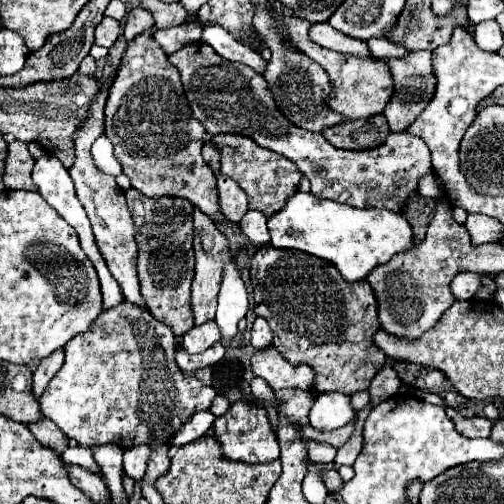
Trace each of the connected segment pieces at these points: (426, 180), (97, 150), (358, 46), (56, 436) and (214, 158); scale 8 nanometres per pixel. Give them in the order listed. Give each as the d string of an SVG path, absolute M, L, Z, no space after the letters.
M428 174L420 180L420 188L418 188L422 198L440 198L442 190L440 190L440 180L434 174Z
M104 134L94 140L94 144L92 144L92 156L94 156L94 162L98 164L98 168L100 168L102 172L108 172L108 174L112 174L112 176L122 174L122 166L120 166L120 162L114 158L114 148L112 148L110 140L108 140Z
M312 24L308 36L316 44L320 44L324 48L330 48L330 50L336 50L336 52L354 54L354 56L362 56L362 58L372 56L364 40L348 38L346 34L340 34L340 30L334 30L330 24Z
M40 418L38 422L28 424L28 428L32 430L34 438L36 438L42 446L48 446L48 448L56 450L58 454L62 454L62 452L68 448L68 438L64 436L64 432L62 432L56 424L52 424L52 420Z
M206 142L206 144L204 144L204 148L202 148L202 156L204 156L206 164L208 164L208 166L210 166L214 172L218 172L218 170L220 170L220 164L218 164L220 152L218 152L218 148L216 148L214 144Z

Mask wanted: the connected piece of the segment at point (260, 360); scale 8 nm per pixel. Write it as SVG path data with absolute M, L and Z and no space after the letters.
M274 348L258 350L252 356L252 370L256 376L264 378L270 388L302 388L312 390L314 374L312 368L306 364L292 366L282 354L278 354Z

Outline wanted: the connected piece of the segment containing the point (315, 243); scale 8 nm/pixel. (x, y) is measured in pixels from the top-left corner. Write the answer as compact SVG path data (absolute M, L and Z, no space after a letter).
M296 192L280 212L270 216L268 230L272 246L318 256L334 264L348 282L366 280L376 266L386 264L392 256L412 248L412 228L402 214L376 208L358 210L304 192Z

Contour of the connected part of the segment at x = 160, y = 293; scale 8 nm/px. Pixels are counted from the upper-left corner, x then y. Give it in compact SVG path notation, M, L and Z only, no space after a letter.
M136 188L126 190L128 208L136 226L138 254L138 278L142 296L148 304L150 314L162 324L170 326L180 338L194 328L190 286L194 280L194 250L192 250L192 204L184 198L146 198Z

